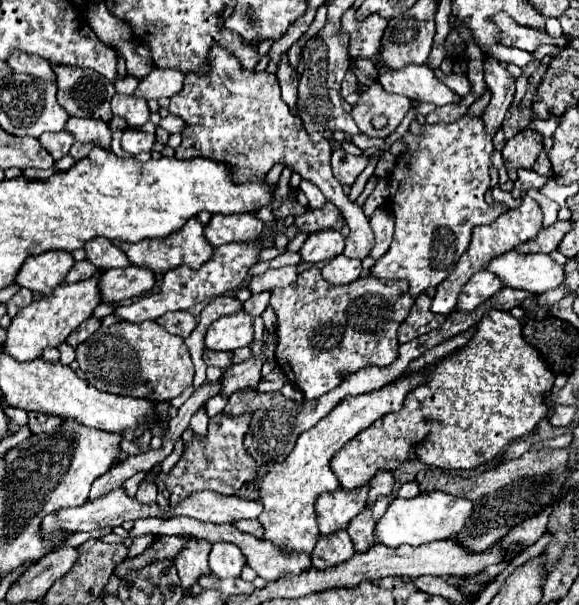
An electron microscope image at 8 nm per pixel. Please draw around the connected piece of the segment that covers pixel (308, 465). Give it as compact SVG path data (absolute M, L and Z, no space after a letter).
M436 362L430 366L424 366L418 372L402 374L400 378L396 378L394 382L390 382L378 390L358 394L358 396L346 396L346 400L342 400L314 428L300 434L294 450L284 460L284 464L276 464L274 470L270 474L266 474L260 482L260 502L264 504L264 512L262 512L262 516L258 516L258 520L262 522L262 526L266 530L264 532L266 540L272 540L276 546L286 546L288 550L300 550L300 552L308 552L308 554L314 550L314 546L320 538L314 504L322 492L340 490L340 482L330 468L332 458L356 434L360 434L362 430L372 426L374 420L378 420L380 416L384 416L388 412L400 410L406 394L412 392L414 388L422 386L426 382L428 372L434 366L436 366Z

